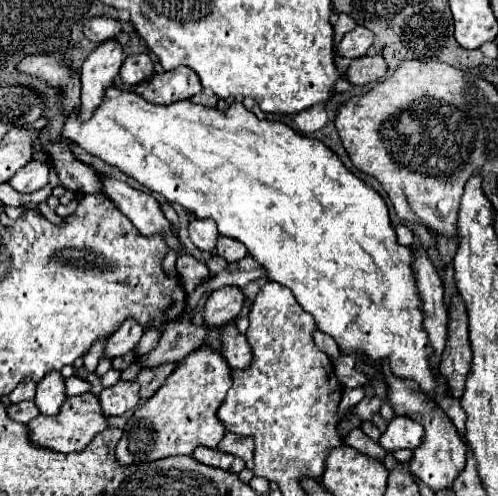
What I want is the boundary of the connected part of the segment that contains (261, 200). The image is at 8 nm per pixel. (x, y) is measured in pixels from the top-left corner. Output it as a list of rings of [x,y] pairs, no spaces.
[[[37,53],[37,55],[25,55],[19,63],[17,63],[17,71],[19,73],[27,73],[33,75],[37,79],[43,79],[49,87],[57,89],[61,95],[61,107],[67,113],[65,119],[65,127],[61,131],[61,135],[81,147],[83,151],[87,151],[89,155],[99,157],[101,161],[105,161],[107,165],[117,167],[119,171],[123,171],[127,177],[133,177],[137,183],[145,185],[149,191],[163,195],[169,203],[179,203],[181,207],[185,207],[187,211],[191,211],[197,219],[205,219],[211,217],[217,221],[219,233],[225,237],[233,237],[237,241],[241,241],[249,255],[261,263],[261,267],[267,271],[267,279],[275,281],[283,287],[289,287],[297,299],[297,303],[313,315],[315,319],[315,327],[327,335],[331,335],[341,351],[361,351],[367,359],[371,361],[379,361],[389,357],[391,361],[391,371],[395,377],[401,379],[413,379],[419,383],[419,387],[423,387],[423,391],[427,391],[429,397],[435,397],[435,391],[447,391],[447,381],[443,377],[435,379],[431,375],[429,369],[429,355],[431,355],[431,345],[427,339],[427,333],[423,331],[423,311],[419,307],[419,295],[415,291],[415,279],[411,275],[411,249],[403,247],[397,243],[395,231],[391,227],[389,221],[389,211],[387,205],[383,201],[383,197],[365,181],[361,181],[357,175],[353,175],[351,171],[347,171],[347,167],[341,163],[341,159],[321,141],[311,139],[311,137],[303,137],[297,131],[293,131],[289,125],[281,123],[281,121],[267,121],[267,119],[257,119],[251,111],[247,111],[243,107],[243,103],[233,103],[227,111],[219,111],[219,109],[211,109],[211,107],[203,107],[203,105],[195,105],[191,101],[177,101],[171,105],[155,105],[151,101],[147,101],[145,97],[141,97],[135,91],[127,91],[123,87],[117,85],[109,85],[105,91],[105,97],[101,101],[101,105],[93,111],[93,117],[87,119],[85,123],[79,119],[79,95],[81,95],[81,81],[79,81],[79,73],[71,67],[71,63],[67,63],[67,59],[61,53]]]

